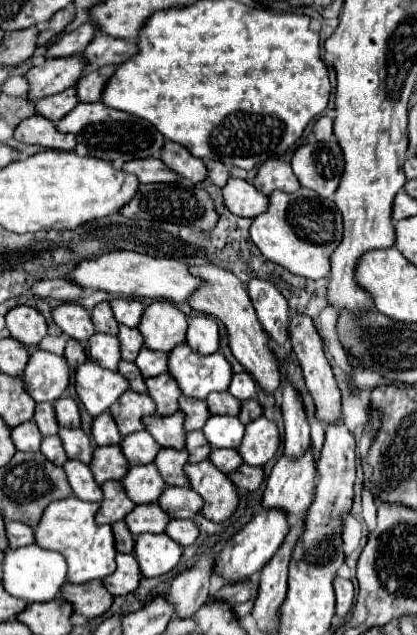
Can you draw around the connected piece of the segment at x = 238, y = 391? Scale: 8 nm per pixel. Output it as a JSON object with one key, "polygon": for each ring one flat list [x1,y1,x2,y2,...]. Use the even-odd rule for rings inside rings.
{"polygon":[[234,373,230,389,228,389,236,399,244,401,244,399,252,399,256,395,256,381,246,373]]}

